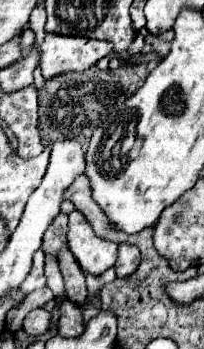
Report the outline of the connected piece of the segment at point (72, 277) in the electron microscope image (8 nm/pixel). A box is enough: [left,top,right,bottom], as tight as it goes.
[58,247,86,305]

